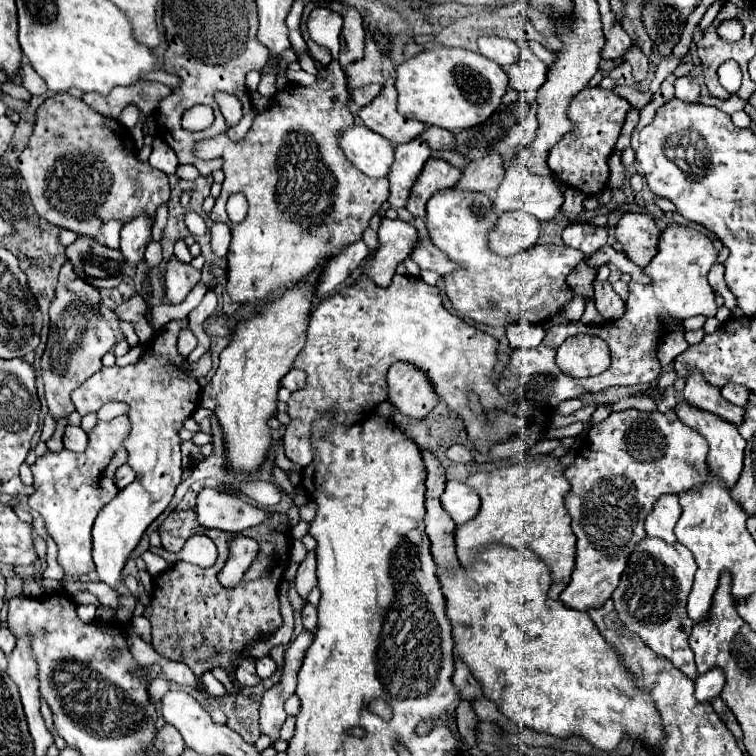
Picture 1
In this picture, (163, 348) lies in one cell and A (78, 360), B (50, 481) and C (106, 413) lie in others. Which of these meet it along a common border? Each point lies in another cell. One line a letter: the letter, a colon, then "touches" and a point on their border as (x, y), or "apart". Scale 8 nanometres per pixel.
A: touches (80, 385)
B: touches (92, 527)
C: touches (116, 401)

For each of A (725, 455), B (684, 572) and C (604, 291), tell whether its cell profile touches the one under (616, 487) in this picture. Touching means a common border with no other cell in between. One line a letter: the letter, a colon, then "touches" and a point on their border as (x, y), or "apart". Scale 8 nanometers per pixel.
A: touches (698, 434)
B: touches (626, 565)
C: apart

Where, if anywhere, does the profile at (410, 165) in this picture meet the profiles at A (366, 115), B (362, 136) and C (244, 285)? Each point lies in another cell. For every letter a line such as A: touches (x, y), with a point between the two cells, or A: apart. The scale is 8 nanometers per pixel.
A: touches (406, 141)
B: touches (392, 161)
C: touches (389, 187)

